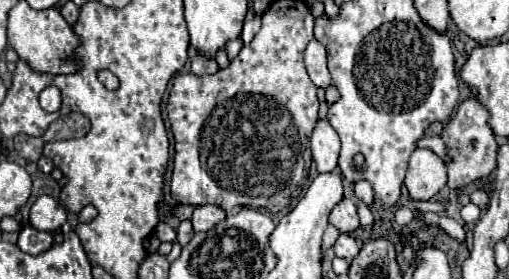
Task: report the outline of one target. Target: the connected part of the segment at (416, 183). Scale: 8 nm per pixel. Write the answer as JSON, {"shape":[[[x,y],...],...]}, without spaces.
{"shape":[[[415,149],[409,161],[405,187],[411,201],[431,199],[447,181],[443,161],[429,149]]]}

